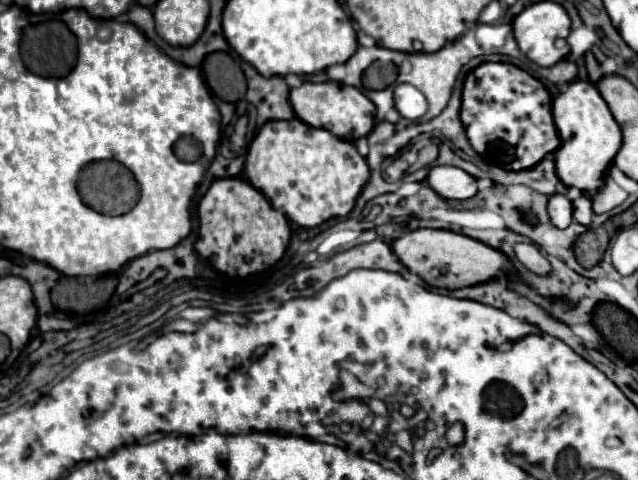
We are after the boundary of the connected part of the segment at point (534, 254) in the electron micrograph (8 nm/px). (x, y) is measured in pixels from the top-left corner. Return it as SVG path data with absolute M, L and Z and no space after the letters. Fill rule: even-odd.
M517 243L515 245L515 255L517 259L535 275L541 275L541 277L547 277L551 275L551 265L549 261L541 255L541 251L537 249L537 245L533 243Z

